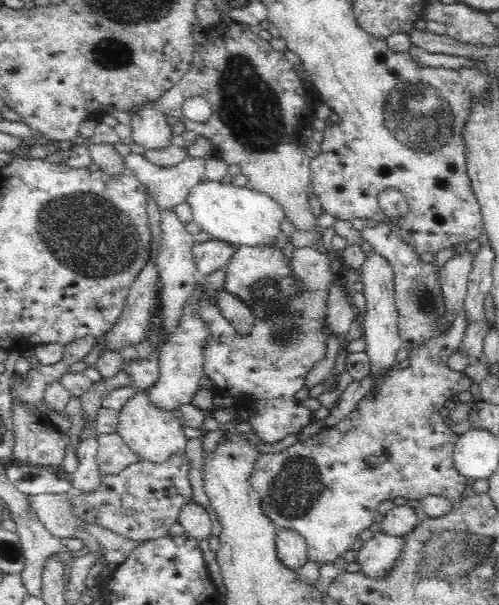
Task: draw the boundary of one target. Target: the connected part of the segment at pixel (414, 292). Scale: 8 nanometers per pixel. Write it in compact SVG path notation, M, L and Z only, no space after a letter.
M388 188L380 194L379 203L384 210L384 220L374 227L360 230L359 233L360 237L374 248L374 252L381 254L392 267L395 307L399 314L399 335L404 348L412 350L439 335L444 335L453 318L448 316L448 309L445 308L445 297L442 296L441 285L438 284L438 274L434 266L432 263L422 264L418 258L419 255L400 239L400 232L397 232L396 220L408 210L405 197L398 190Z

